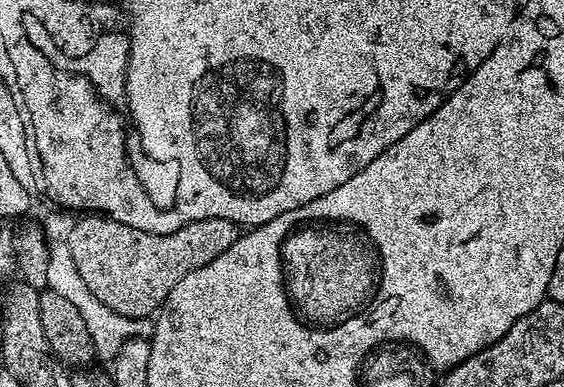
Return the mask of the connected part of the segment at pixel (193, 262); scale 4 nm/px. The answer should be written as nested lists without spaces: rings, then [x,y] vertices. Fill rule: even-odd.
[[[87,213],[79,217],[79,227],[75,227],[75,235],[71,235],[71,251],[75,251],[75,263],[79,263],[79,271],[83,271],[83,279],[91,283],[91,291],[99,295],[99,299],[107,299],[113,303],[115,310],[124,314],[149,313],[154,316],[169,297],[173,285],[185,277],[185,273],[193,273],[193,269],[201,269],[201,265],[209,265],[213,257],[221,257],[233,241],[240,237],[240,228],[233,221],[221,217],[209,217],[201,221],[186,223],[173,233],[145,233],[141,229],[133,229],[133,225],[125,225],[106,215]]]

